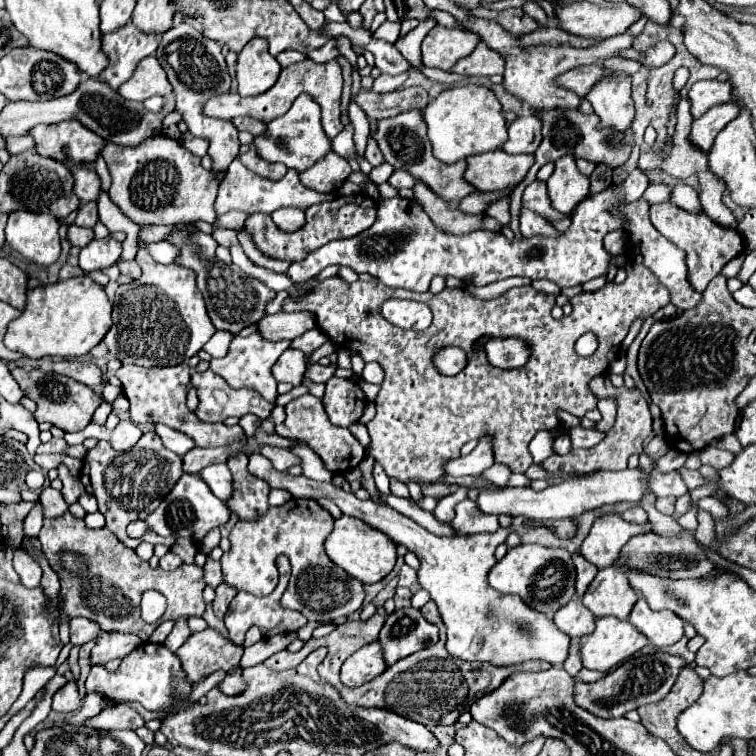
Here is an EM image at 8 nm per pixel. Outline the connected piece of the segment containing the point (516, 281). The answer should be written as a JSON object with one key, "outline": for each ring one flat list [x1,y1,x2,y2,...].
{"outline":[[508,277,508,279,502,279,498,283,490,283,490,285,484,285,484,287,470,287,470,291,480,299,492,299,492,297,502,295,510,287,530,285,530,283,532,283,532,279,528,279,528,277]]}

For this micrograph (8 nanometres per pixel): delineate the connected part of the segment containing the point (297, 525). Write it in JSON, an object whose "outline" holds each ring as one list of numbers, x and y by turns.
{"outline":[[290,499,288,505,270,507,268,513,258,521,238,521,230,531,230,543,232,543,230,551,226,551,220,559,224,583,238,591,246,591,252,595,268,595,270,591,274,591,274,587,278,583,276,557,286,555,292,565,292,577,290,577,288,589,282,595,282,607,304,613,304,617,308,617,308,621,338,619,342,615,354,613,356,609,362,607,364,587,358,579,352,579,348,573,338,569,324,553,324,539,332,531,332,523,334,523,334,517,324,507,320,507,314,499]]}

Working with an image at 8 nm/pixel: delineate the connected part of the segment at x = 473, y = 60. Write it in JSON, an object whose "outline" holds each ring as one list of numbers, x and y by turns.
{"outline":[[476,45,476,49,460,59,454,69,454,73,460,75,502,75,504,73,504,65,502,65,502,57,498,57,498,53,494,53,494,49,486,49,486,45]]}

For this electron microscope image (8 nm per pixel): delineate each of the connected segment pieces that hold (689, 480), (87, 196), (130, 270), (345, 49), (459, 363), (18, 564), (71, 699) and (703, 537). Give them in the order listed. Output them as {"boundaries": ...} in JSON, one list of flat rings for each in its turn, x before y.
{"boundaries":[[[682,467,682,469,678,469,678,473,682,473,682,479,686,481,688,489,694,489,694,487,698,487,698,485,704,483,704,479,702,479,702,475,698,471,690,471,690,469]],[[92,169,74,171,74,193,80,197,80,201,96,201,100,193,100,177]],[[118,261,118,269,120,269,120,275,128,275,132,279,140,277,140,267,136,261]],[[339,36,336,39,340,53,346,57,353,68,358,69,357,55,352,49,350,40,345,36]],[[446,347,434,357,434,365,444,375,456,375,466,367,466,353,458,347]],[[14,553,14,569,16,573,20,575,22,579,22,585,34,589,34,587,40,587,40,577,42,577,42,569,38,569,38,565,26,557,24,553]],[[68,681,64,687,60,687,54,693,54,701,52,701,52,709,58,713,68,713,80,707,80,695,78,695,78,687,74,681]],[[700,511,698,513,698,529,696,529,696,539,702,543,702,545,712,545,714,539,716,539,716,529,714,529,714,519,710,513,706,511]]]}

